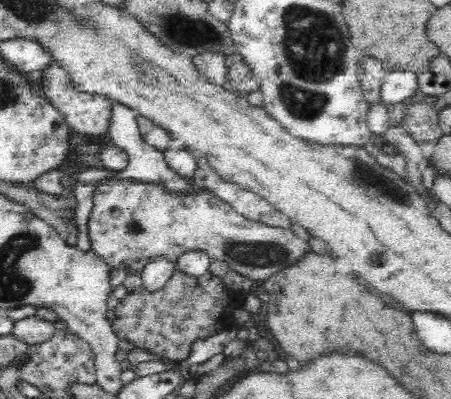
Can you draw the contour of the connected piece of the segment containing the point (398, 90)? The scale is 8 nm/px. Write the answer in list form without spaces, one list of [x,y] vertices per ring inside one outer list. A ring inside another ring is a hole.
[[[406,70],[386,73],[381,81],[380,96],[386,106],[408,104],[418,91],[417,74]]]

